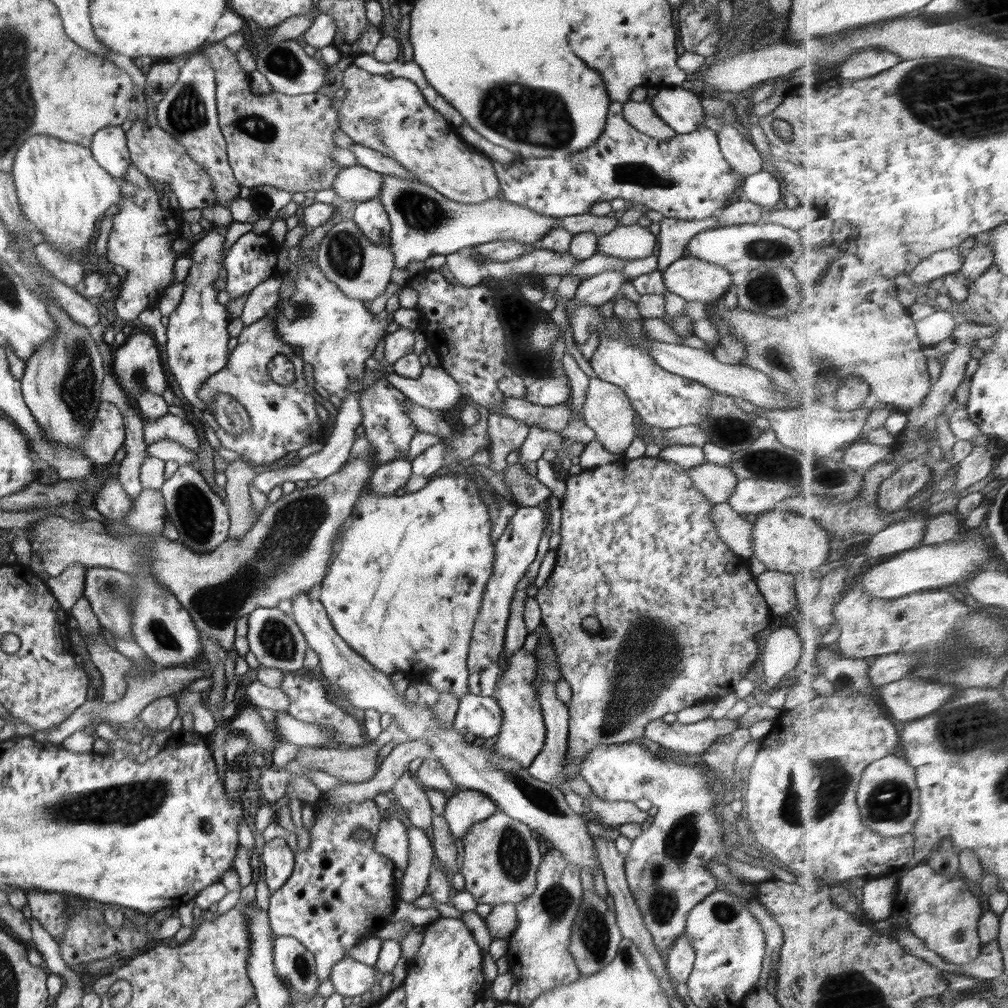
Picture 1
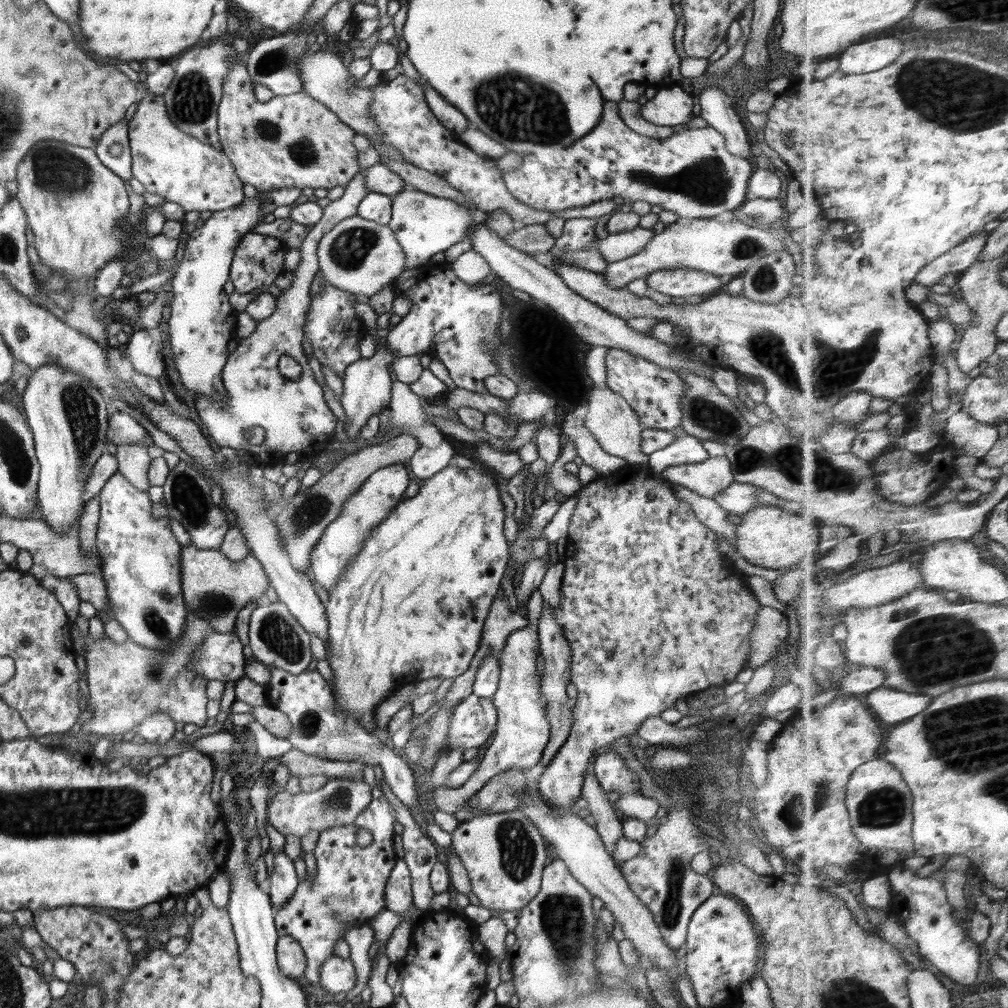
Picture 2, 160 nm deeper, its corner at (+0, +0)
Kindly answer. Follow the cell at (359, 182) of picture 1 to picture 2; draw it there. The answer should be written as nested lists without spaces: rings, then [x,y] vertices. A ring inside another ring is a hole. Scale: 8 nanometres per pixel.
[[[376,163],[374,166],[360,171],[365,176],[367,192],[385,194],[392,198],[406,187],[405,180],[384,163]]]

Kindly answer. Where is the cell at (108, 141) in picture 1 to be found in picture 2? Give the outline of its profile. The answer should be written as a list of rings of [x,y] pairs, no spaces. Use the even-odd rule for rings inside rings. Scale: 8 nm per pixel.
[[[126,119],[120,120],[102,133],[95,151],[100,162],[104,163],[123,181],[133,177],[131,171],[131,148],[129,147],[128,124]]]

